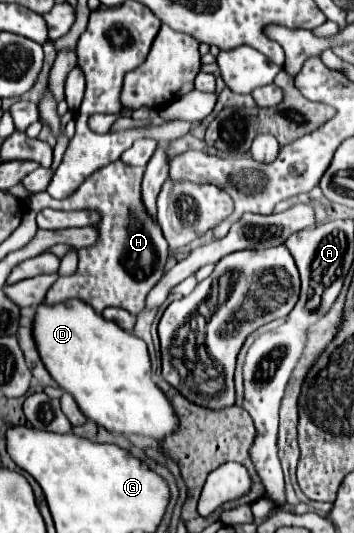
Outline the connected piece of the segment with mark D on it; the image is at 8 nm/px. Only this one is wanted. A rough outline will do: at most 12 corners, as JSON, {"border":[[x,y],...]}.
{"border":[[82,300],[40,304],[50,376],[112,434],[164,440],[146,342]]}

